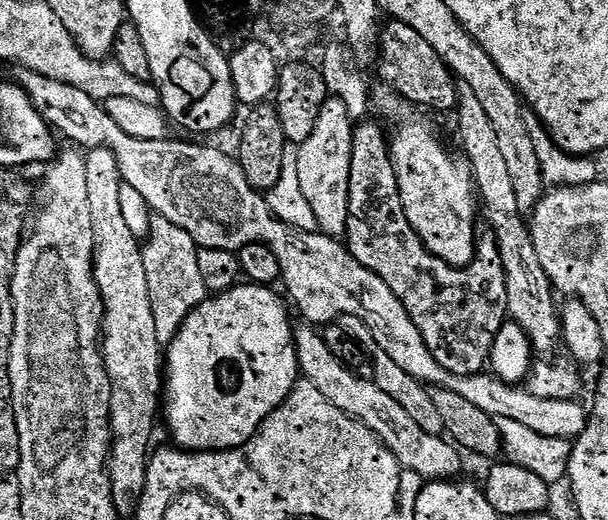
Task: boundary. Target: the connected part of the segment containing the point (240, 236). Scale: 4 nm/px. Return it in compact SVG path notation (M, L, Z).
M27 68L17 74L17 84L26 91L32 106L36 106L59 137L67 136L74 143L71 145L82 150L112 150L123 181L139 191L153 213L188 230L199 248L237 253L239 248L249 244L267 244L280 262L281 283L286 284L290 291L292 304L294 299L295 306L302 311L303 321L323 326L329 320L330 323L337 321L339 316L360 318L360 322L372 330L372 338L380 342L380 350L384 350L396 366L408 370L412 378L428 386L447 388L452 390L452 394L461 394L467 402L474 403L479 410L484 410L484 414L497 421L520 422L520 426L528 426L528 430L536 430L536 434L561 440L576 438L586 428L587 409L582 409L575 399L556 401L553 398L538 398L526 386L509 384L493 374L457 376L444 370L444 366L432 358L432 350L424 346L424 338L420 330L416 330L416 322L412 322L400 298L388 290L383 280L372 274L372 270L360 266L341 239L324 236L319 231L296 230L277 220L266 205L265 195L248 184L244 170L233 155L225 156L218 148L189 144L186 140L167 138L142 141L129 137L116 126L103 105L84 94L84 90L68 86L68 82L44 78Z

